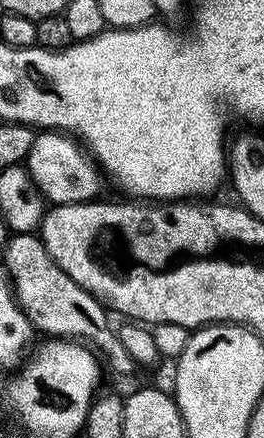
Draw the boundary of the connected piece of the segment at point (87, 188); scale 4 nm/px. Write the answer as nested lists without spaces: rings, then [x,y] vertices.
[[[41,129],[33,136],[33,144],[24,166],[28,167],[29,175],[40,189],[41,196],[53,205],[71,205],[72,203],[91,203],[98,198],[101,191],[103,172],[97,165],[96,159],[85,150],[84,146],[72,134],[63,131]]]

